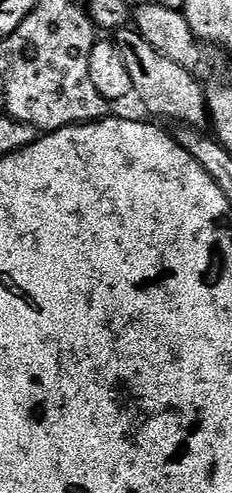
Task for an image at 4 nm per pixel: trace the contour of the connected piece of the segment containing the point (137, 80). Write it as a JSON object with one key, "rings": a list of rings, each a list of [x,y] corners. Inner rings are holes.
{"rings":[[[122,29],[116,32],[115,42],[123,62],[127,65],[133,95],[158,120],[170,119],[173,125],[184,125],[201,129],[209,123],[209,106],[205,100],[205,87],[194,72],[175,65],[168,57],[163,57],[135,29]]]}

